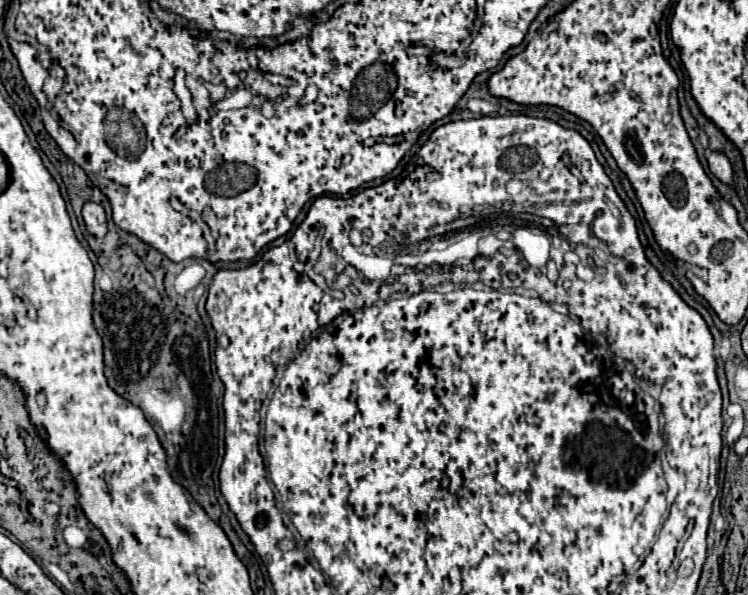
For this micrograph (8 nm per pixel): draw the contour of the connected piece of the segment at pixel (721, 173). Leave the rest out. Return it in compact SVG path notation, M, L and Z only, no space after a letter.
M712 153L708 157L708 167L710 167L710 173L714 177L718 177L722 183L726 183L726 185L732 183L732 167L724 153Z

